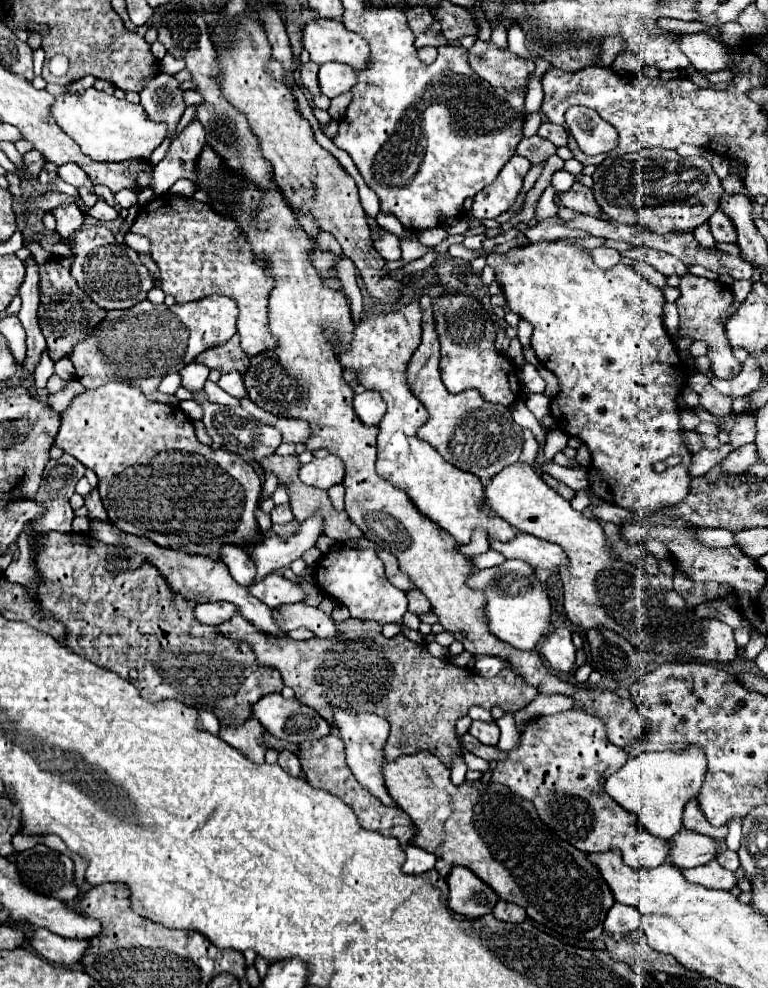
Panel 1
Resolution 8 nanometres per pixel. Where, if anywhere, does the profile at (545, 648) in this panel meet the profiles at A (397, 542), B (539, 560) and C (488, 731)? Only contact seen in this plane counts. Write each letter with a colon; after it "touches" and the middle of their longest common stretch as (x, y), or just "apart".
A: touches (542, 658)
B: apart
C: apart

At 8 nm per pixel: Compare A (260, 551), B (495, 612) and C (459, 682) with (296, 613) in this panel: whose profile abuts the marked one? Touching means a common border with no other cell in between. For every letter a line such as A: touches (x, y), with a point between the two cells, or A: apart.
A: apart
B: apart
C: touches (328, 636)

